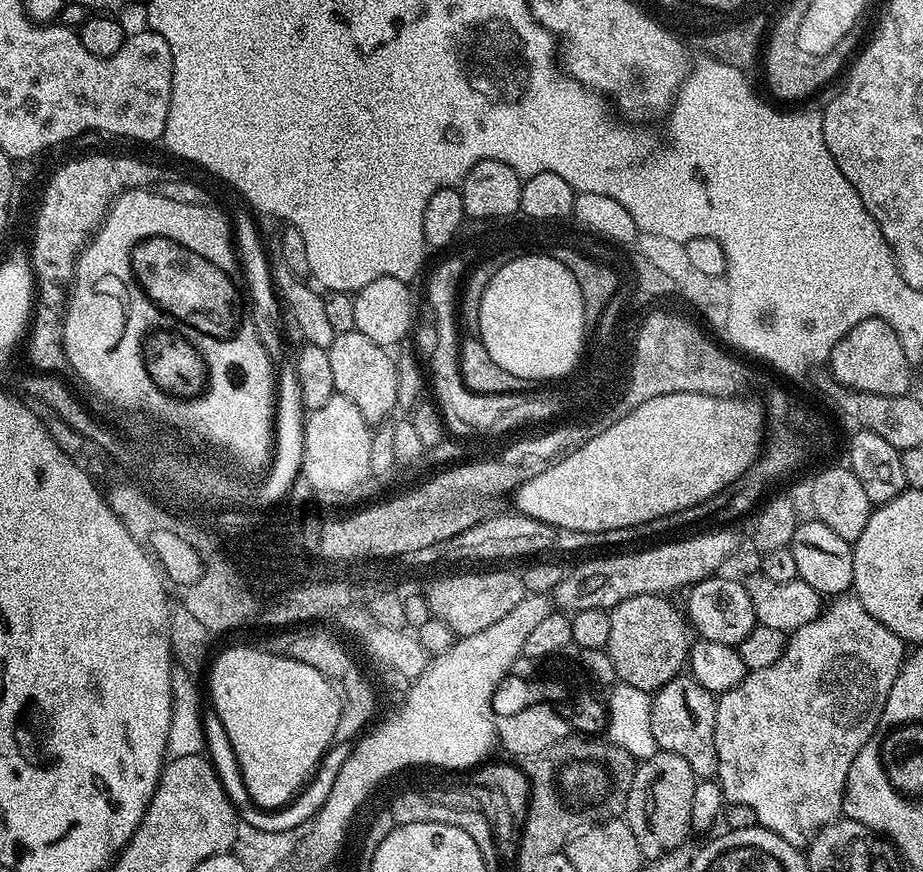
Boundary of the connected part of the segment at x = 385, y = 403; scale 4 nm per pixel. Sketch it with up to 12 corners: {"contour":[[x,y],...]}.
{"contour":[[361,332],[327,349],[333,386],[379,426],[396,408],[396,361]]}

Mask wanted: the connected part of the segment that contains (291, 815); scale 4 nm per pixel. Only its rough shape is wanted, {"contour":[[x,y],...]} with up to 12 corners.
{"contour":[[333,743],[298,795],[283,808],[257,808],[240,769],[220,783],[240,817],[260,830],[288,834],[326,802],[348,744]]}

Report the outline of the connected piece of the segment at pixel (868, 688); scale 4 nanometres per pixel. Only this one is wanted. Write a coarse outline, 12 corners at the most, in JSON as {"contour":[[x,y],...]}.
{"contour":[[854,594],[716,701],[728,804],[798,849],[906,659]]}

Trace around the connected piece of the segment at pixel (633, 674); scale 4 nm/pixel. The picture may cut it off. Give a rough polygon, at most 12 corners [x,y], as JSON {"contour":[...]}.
{"contour":[[664,594],[608,612],[619,683],[655,694],[688,662],[690,625]]}

